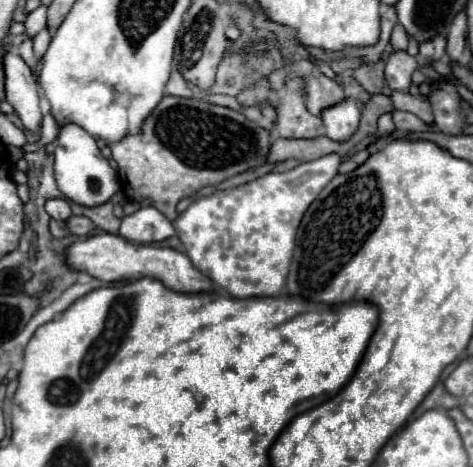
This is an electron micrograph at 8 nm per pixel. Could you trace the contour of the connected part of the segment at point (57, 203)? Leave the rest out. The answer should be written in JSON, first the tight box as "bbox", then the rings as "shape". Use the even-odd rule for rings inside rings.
{"bbox":[45,198,71,220],"shape":[[[49,198],[45,202],[45,210],[51,218],[55,220],[67,220],[71,216],[71,208],[69,208],[69,202],[63,200],[63,198]]]}

